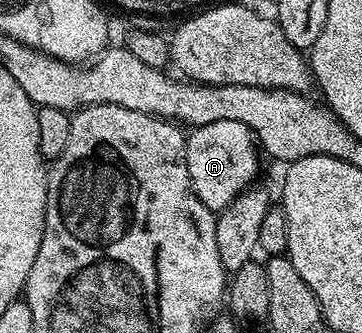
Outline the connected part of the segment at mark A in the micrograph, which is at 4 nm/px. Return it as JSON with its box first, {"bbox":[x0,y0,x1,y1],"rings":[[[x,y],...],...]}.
{"bbox":[185,120,259,212],"rings":[[[215,120],[211,124],[203,124],[196,127],[185,139],[185,159],[187,160],[187,172],[191,176],[191,188],[199,200],[208,210],[220,212],[231,204],[243,191],[254,185],[253,177],[257,174],[257,154],[259,146],[253,137],[253,133],[239,120]]]}

